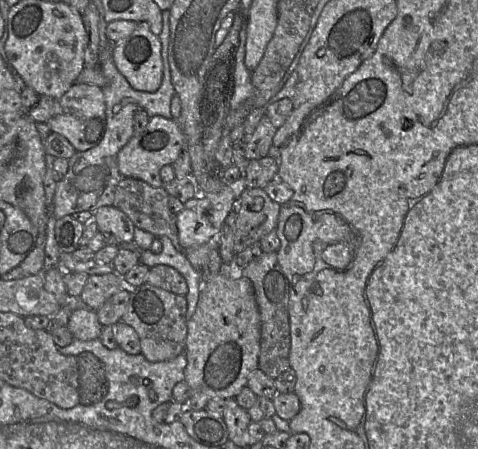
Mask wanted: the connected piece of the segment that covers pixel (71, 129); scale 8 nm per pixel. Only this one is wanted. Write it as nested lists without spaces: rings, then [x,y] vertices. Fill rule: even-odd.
[[[74,84],[55,101],[53,115],[47,125],[52,132],[64,136],[78,152],[97,146],[106,131],[106,104],[102,89],[91,84]]]

